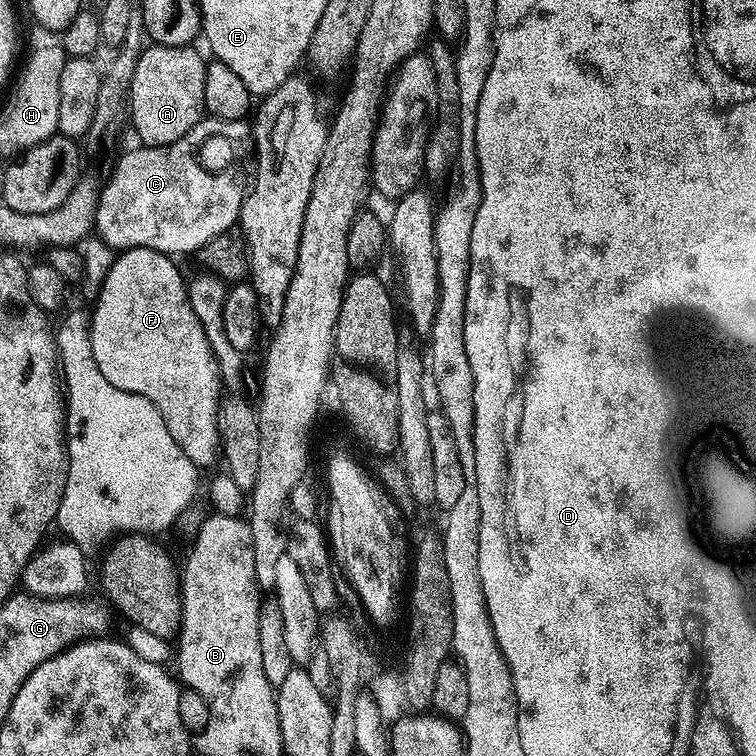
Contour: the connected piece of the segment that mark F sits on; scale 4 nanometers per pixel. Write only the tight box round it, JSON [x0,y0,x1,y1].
[90,248,222,470]

